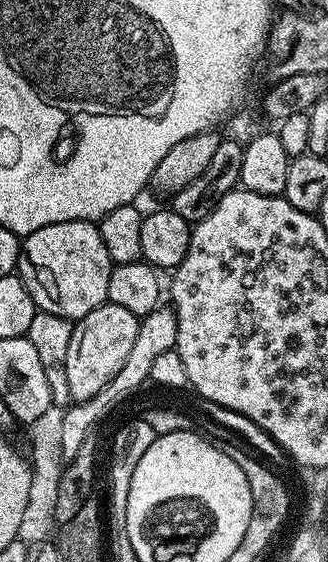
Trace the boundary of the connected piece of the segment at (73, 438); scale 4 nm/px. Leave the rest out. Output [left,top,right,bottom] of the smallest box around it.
[60,305,177,461]

